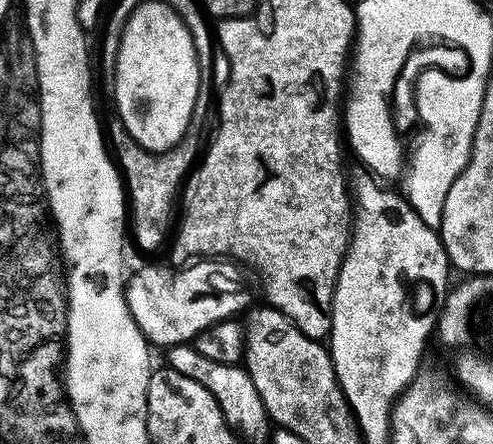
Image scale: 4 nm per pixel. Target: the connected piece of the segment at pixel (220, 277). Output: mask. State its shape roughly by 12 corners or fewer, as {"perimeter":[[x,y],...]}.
{"perimeter":[[224,258],[126,280],[153,345],[195,341],[249,307]]}

